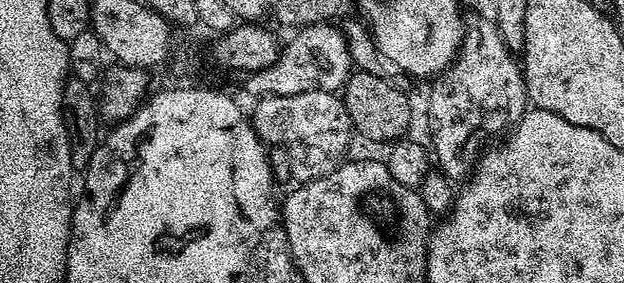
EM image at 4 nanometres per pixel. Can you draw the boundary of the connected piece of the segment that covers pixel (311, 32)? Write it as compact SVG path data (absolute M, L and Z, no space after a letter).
M333 23L313 24L299 28L290 41L281 45L276 62L264 70L256 70L245 77L246 92L253 98L291 96L309 92L337 93L352 75L349 48L341 27Z

